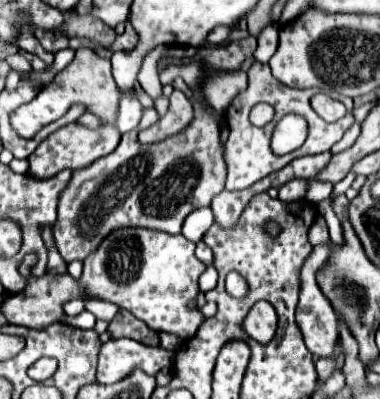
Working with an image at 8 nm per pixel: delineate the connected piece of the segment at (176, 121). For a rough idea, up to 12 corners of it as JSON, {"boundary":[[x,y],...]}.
{"boundary":[[173,90],[167,114],[139,132],[153,144],[183,130],[193,108],[183,92]]}

